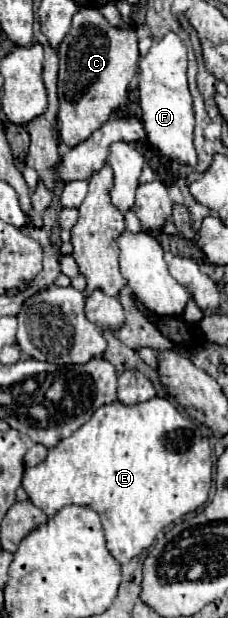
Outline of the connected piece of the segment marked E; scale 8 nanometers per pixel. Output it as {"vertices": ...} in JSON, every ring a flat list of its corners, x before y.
{"vertices":[[154,397,138,405,122,405,116,401,102,405,88,423,62,439,56,447,48,449,44,463,26,469,22,487,48,519,66,505,84,505,100,513,106,547,120,565,126,565,154,543,162,527,180,521,186,513,206,504,212,485,210,453,210,445,202,437,198,425,186,419,168,399]]}

